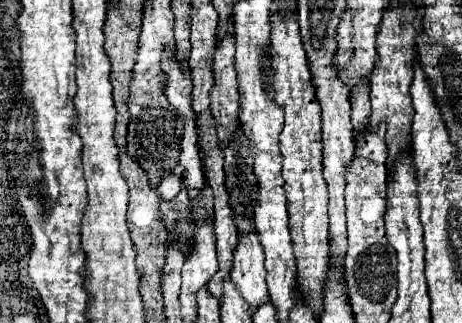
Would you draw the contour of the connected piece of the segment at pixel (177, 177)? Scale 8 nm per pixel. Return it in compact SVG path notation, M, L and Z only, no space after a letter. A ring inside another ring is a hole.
M164 170L162 178L160 178L158 186L156 186L158 196L164 202L172 202L178 196L180 190L182 190L182 174L176 172L176 170Z

